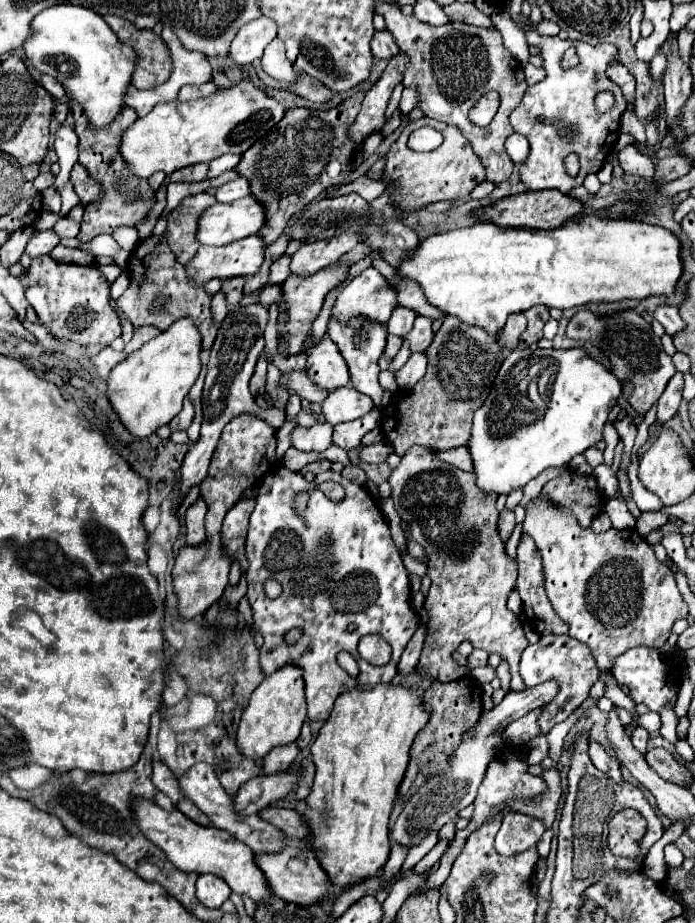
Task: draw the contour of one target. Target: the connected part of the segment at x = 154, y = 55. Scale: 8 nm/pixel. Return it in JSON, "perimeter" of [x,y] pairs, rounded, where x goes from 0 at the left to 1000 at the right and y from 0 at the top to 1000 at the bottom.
{"perimeter":[[[154,16],[151,23],[168,36],[171,44],[194,51],[200,70],[188,90],[197,96],[220,96],[235,92],[235,88],[240,88],[246,81],[246,60],[235,42],[214,31],[194,31],[186,23],[165,16]]]}

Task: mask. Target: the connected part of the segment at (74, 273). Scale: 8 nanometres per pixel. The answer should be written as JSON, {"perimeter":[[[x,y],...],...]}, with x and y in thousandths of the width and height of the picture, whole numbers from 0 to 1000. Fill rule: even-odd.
{"perimeter":[[[71,276],[45,283],[39,294],[39,326],[47,330],[56,348],[82,365],[96,365],[114,374],[158,374],[174,364],[176,355],[157,330],[160,308],[137,291],[137,287],[85,285]]]}

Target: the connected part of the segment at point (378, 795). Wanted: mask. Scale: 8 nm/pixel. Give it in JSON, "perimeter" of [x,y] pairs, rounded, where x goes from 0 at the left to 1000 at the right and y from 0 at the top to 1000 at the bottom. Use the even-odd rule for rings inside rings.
{"perimeter":[[[531,742],[531,744],[511,744],[505,749],[496,749],[485,755],[482,766],[473,775],[473,779],[465,783],[450,809],[450,827],[456,831],[453,848],[439,866],[442,874],[436,879],[436,885],[447,900],[447,918],[456,922],[456,928],[471,944],[473,952],[482,959],[502,959],[508,954],[522,954],[525,950],[540,948],[557,933],[563,913],[560,913],[560,883],[565,876],[568,859],[574,853],[574,846],[580,844],[580,837],[588,827],[588,811],[594,807],[597,796],[603,790],[609,790],[617,781],[617,770],[609,768],[612,762],[603,755],[600,746],[586,742]]]}

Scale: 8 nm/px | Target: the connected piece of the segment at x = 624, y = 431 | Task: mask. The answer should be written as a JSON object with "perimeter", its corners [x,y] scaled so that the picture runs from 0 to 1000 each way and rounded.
{"perimeter":[[[899,450],[896,454],[885,454],[882,463],[885,463],[885,467],[891,469],[891,476],[899,482],[899,486],[896,486],[896,499],[894,499],[894,506],[896,506],[896,502],[905,502],[905,493],[908,493],[908,484],[911,484],[911,476],[914,476],[917,463],[914,463],[908,450]]]}

